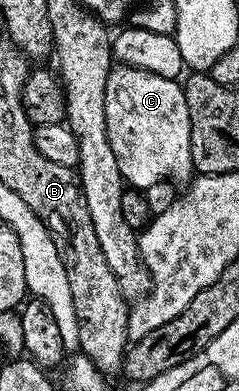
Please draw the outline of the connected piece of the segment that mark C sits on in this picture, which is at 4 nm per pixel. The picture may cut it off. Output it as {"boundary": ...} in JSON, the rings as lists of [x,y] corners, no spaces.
{"boundary":[[[113,65],[108,74],[106,88],[106,132],[114,156],[118,156],[120,175],[129,187],[146,192],[150,184],[165,180],[173,183],[187,183],[193,177],[194,167],[190,152],[190,108],[186,108],[183,85],[177,79],[158,76],[149,70],[139,70],[136,66]]]}

